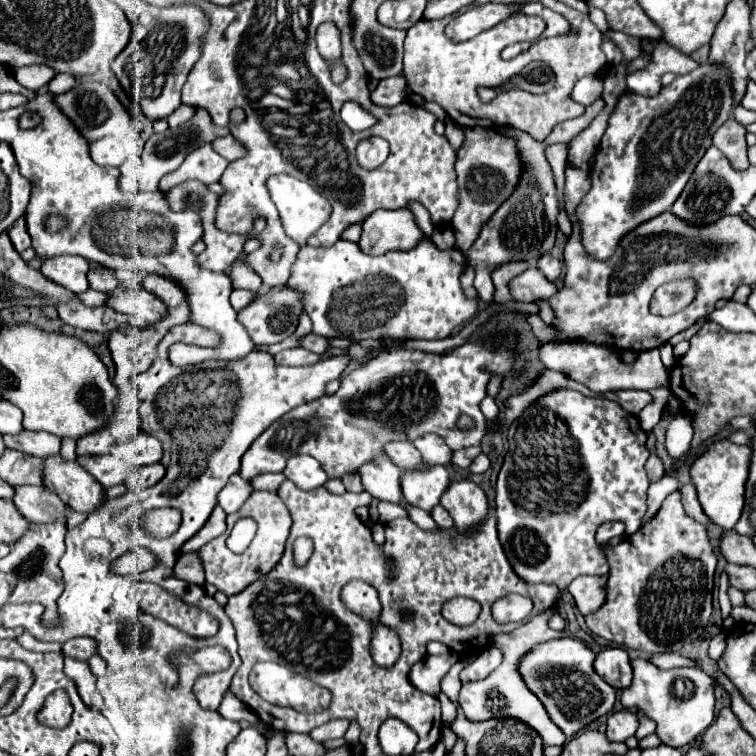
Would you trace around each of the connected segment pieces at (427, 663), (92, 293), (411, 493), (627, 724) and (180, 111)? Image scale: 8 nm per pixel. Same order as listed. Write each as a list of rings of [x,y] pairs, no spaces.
[[[447,652],[441,656],[425,656],[423,660],[419,660],[417,666],[411,668],[411,682],[413,686],[417,686],[419,690],[437,696],[441,692],[439,684],[441,678],[449,672],[449,668],[455,664],[455,652]]]
[[[87,290],[85,294],[79,294],[79,300],[83,300],[85,304],[91,304],[91,306],[99,306],[99,304],[107,302],[107,296],[109,294],[103,294],[103,292],[97,292],[97,290]]]
[[[425,464],[423,472],[403,472],[401,476],[403,498],[427,512],[431,512],[431,508],[439,504],[439,498],[447,490],[447,486],[449,474],[445,466],[437,464]]]
[[[619,710],[613,712],[607,720],[607,738],[611,742],[625,742],[629,736],[635,736],[639,722],[635,712],[631,710]]]
[[[181,104],[167,120],[169,120],[169,127],[174,128],[175,126],[179,126],[183,124],[183,122],[187,122],[191,116],[195,114],[195,110],[191,108],[191,106],[185,106],[185,104]]]

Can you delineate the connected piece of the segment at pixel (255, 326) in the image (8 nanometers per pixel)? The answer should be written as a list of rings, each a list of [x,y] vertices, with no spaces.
[[[281,286],[261,290],[259,296],[239,312],[239,320],[245,324],[247,332],[257,344],[277,344],[295,332],[301,314],[303,314],[303,294],[291,292],[291,288]]]

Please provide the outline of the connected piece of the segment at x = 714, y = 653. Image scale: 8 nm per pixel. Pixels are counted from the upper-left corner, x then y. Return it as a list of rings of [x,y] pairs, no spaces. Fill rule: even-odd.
[[[717,634],[711,644],[709,644],[709,656],[713,660],[719,660],[719,656],[725,652],[725,636],[723,634]]]

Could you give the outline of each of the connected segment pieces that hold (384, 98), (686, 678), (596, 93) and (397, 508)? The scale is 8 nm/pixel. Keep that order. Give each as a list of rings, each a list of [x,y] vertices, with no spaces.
[[[397,74],[397,76],[391,76],[391,78],[383,78],[379,82],[379,86],[371,92],[371,98],[377,106],[383,106],[383,108],[391,108],[391,106],[397,106],[405,100],[405,94],[409,90],[409,84],[407,84],[407,78],[405,74]]]
[[[637,658],[631,660],[633,666],[633,684],[623,690],[621,704],[625,708],[637,706],[637,710],[645,712],[649,718],[657,722],[657,736],[663,744],[673,748],[681,748],[697,740],[701,732],[705,732],[713,722],[715,710],[715,694],[713,680],[701,672],[699,668],[673,668],[659,670],[649,660]]]
[[[585,76],[575,84],[575,88],[571,92],[571,100],[579,102],[583,106],[589,106],[591,102],[595,102],[601,96],[601,92],[603,92],[603,82],[595,76]]]
[[[379,502],[379,520],[385,524],[385,522],[391,522],[395,518],[401,518],[401,516],[407,516],[407,510],[401,506],[401,504],[391,504],[391,502]]]

